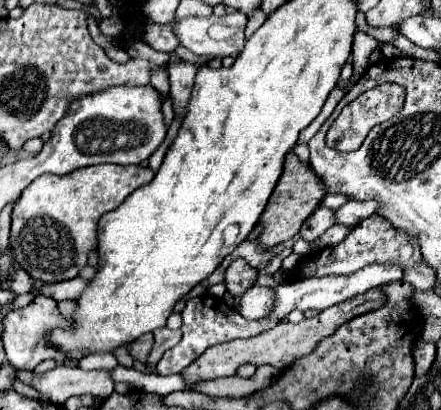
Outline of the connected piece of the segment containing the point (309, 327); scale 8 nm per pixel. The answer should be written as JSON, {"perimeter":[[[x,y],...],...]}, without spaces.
{"perimeter":[[[384,286],[378,288],[370,288],[368,292],[348,298],[340,304],[334,304],[326,310],[322,310],[320,314],[316,314],[314,318],[304,318],[296,324],[292,322],[280,322],[280,326],[268,330],[268,334],[258,334],[254,338],[248,340],[232,340],[228,344],[220,344],[220,346],[212,346],[212,350],[206,350],[196,362],[192,362],[192,366],[188,366],[188,370],[184,370],[184,378],[188,384],[200,382],[200,380],[212,380],[212,378],[220,378],[220,376],[234,376],[236,368],[240,364],[254,364],[254,366],[262,366],[262,364],[270,364],[276,368],[288,368],[296,358],[302,358],[306,354],[310,354],[320,340],[328,338],[330,334],[336,332],[338,326],[342,326],[344,322],[372,312],[376,308],[382,308],[386,304],[386,296],[384,296]]]}

